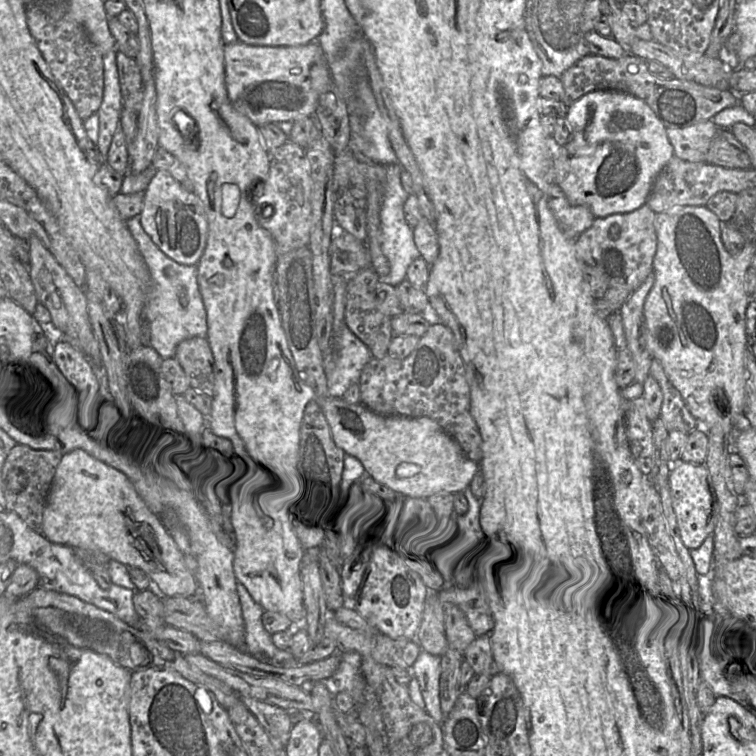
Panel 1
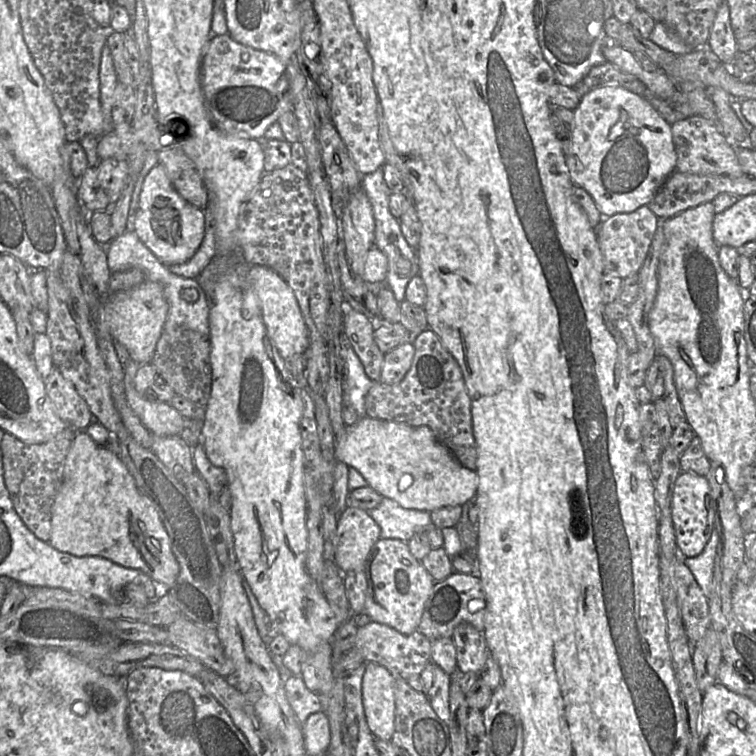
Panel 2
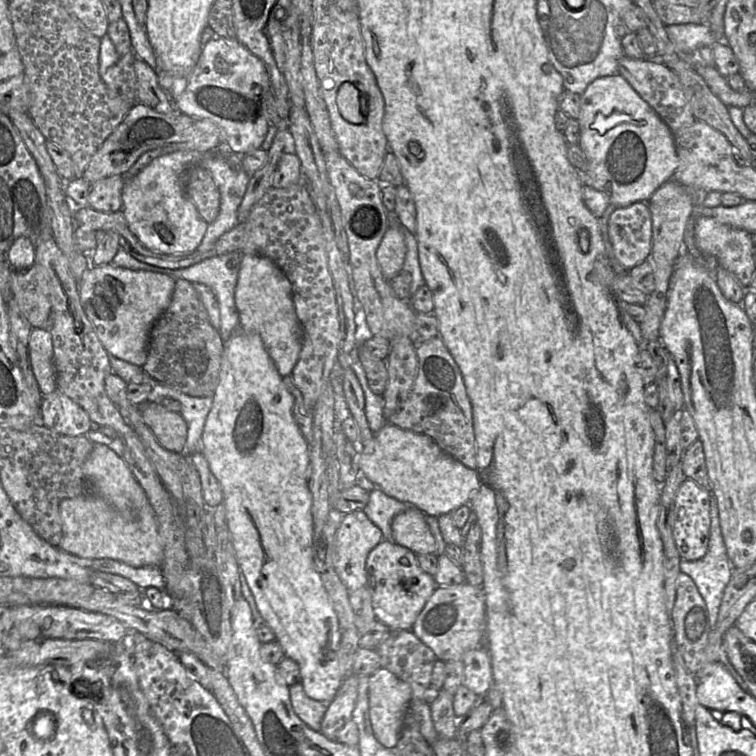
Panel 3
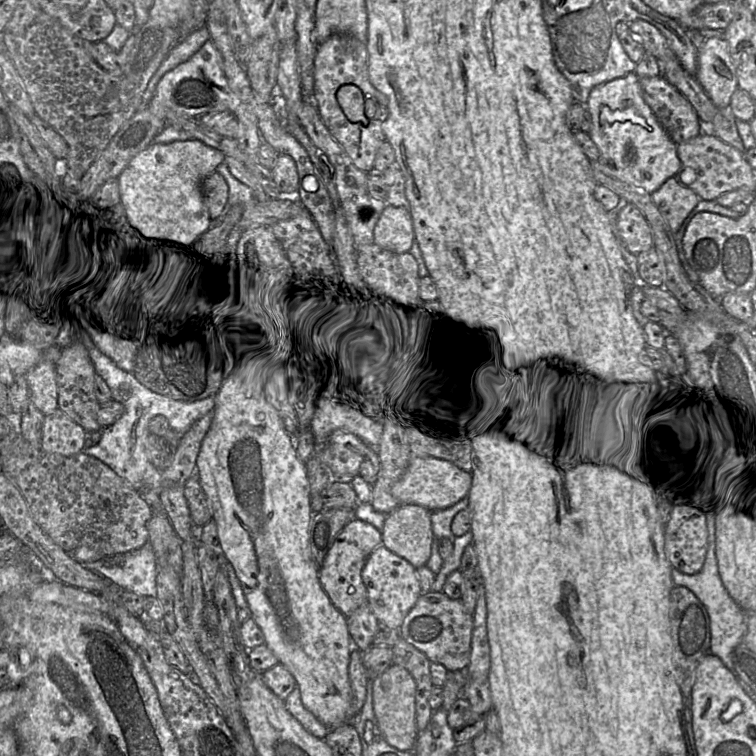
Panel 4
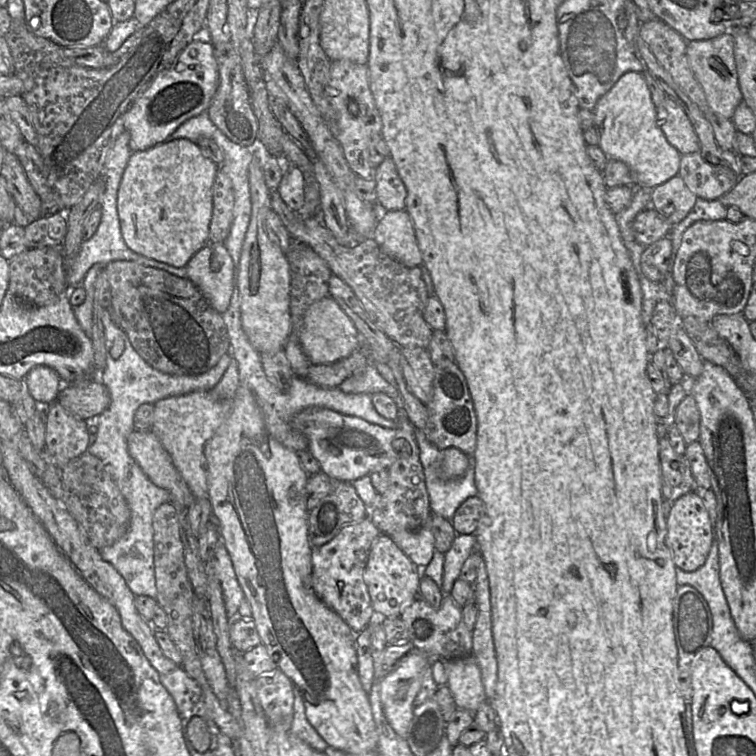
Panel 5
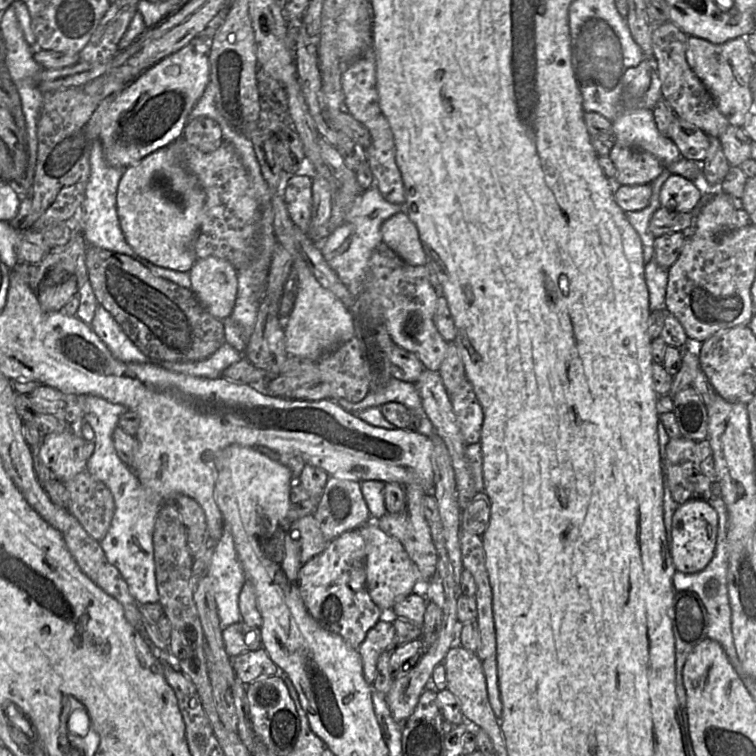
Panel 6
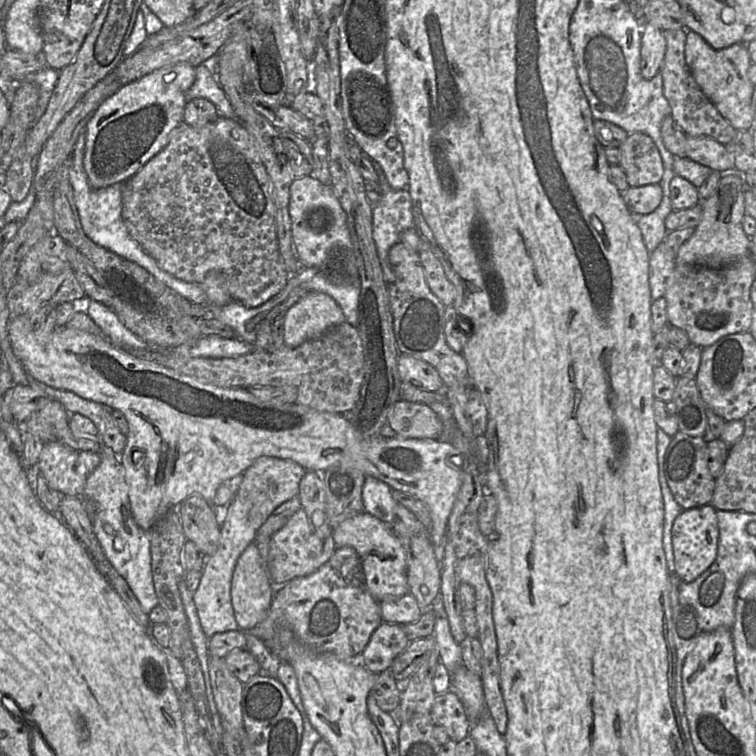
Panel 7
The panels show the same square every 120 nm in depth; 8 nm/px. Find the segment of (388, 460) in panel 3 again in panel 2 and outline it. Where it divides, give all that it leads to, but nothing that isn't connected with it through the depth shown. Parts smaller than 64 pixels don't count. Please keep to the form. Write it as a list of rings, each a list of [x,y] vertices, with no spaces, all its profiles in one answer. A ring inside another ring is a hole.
[[[365,416],[351,426],[345,426],[343,435],[335,437],[335,458],[354,467],[369,486],[383,497],[396,501],[406,509],[432,512],[445,506],[462,506],[476,495],[476,471],[464,467],[452,452],[440,443],[427,426],[410,426],[406,423],[379,420]]]

